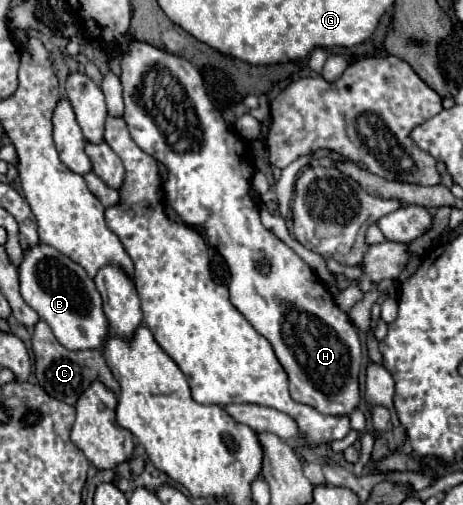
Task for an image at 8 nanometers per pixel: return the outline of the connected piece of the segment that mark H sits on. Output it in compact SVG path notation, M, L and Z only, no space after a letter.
M133 41L131 53L121 61L121 83L125 97L123 119L133 141L167 167L167 181L163 185L167 203L185 225L205 233L205 241L215 247L229 265L231 303L273 345L279 363L289 375L291 397L297 403L315 407L323 415L349 417L361 401L357 379L361 367L359 335L347 313L337 309L331 293L321 281L317 281L311 267L291 247L261 225L259 211L249 195L253 163L247 155L247 145L233 131L229 131L221 113L213 107L205 93L201 73L183 57L161 51L149 43Z

